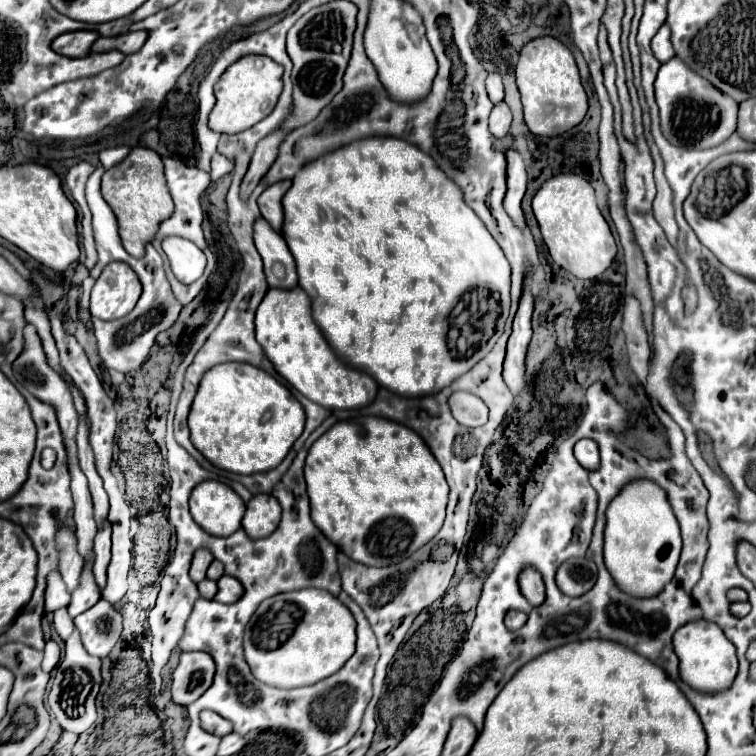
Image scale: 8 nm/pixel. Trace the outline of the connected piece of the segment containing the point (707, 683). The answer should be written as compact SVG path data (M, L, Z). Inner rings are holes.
M698 619L682 625L674 633L674 651L680 659L682 681L700 693L720 693L722 689L730 689L730 685L734 683L734 677L738 675L736 649L716 623Z

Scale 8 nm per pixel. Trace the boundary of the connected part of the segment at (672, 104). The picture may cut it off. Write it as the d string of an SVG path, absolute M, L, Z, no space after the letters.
M670 59L658 71L654 81L656 103L660 107L660 127L664 137L678 147L710 149L720 145L736 131L738 103L694 73L686 63Z

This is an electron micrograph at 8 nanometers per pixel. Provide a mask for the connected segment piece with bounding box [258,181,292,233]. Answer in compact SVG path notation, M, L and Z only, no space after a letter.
M280 181L270 185L260 197L258 197L258 207L262 211L262 217L270 223L270 227L276 233L282 233L282 221L284 221L284 209L282 209L282 197L290 189L290 181Z

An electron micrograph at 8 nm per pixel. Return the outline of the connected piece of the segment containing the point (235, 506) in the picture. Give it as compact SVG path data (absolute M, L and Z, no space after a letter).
M202 481L190 495L190 515L206 533L228 537L240 529L244 501L220 481Z

